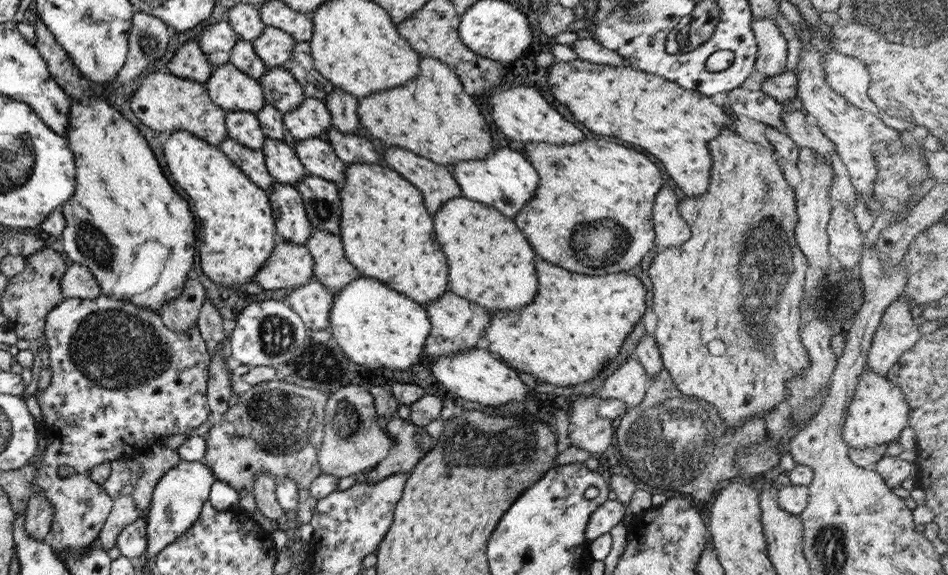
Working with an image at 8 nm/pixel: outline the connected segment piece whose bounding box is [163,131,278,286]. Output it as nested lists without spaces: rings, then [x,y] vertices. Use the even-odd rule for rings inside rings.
[[[173,131],[163,140],[169,176],[191,202],[203,274],[219,286],[238,286],[247,278],[253,279],[278,240],[267,192],[249,180],[221,150],[197,140],[189,132]]]

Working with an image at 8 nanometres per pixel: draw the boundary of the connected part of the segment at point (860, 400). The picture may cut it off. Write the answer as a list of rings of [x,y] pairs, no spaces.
[[[863,370],[858,376],[857,385],[854,388],[850,403],[847,407],[846,417],[842,424],[841,436],[843,442],[849,448],[866,449],[875,445],[889,443],[899,436],[901,429],[907,425],[908,402],[900,388],[886,376],[873,374],[869,370]]]

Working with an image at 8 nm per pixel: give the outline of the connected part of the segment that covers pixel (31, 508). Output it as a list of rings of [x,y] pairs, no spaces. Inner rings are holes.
[[[37,491],[28,498],[25,508],[24,529],[34,539],[46,540],[52,523],[53,507],[44,492]]]

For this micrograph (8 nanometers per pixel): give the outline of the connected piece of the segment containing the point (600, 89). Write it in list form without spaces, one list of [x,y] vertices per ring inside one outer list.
[[[577,58],[568,62],[553,63],[547,70],[547,86],[555,101],[565,106],[573,118],[591,132],[597,132],[599,136],[605,134],[619,138],[621,142],[629,142],[649,152],[655,160],[663,164],[665,174],[671,176],[675,186],[681,188],[685,196],[697,196],[707,188],[711,164],[707,154],[708,143],[725,127],[737,129],[736,122],[725,115],[724,107],[716,106],[709,97],[699,95],[693,90],[684,90],[672,81],[637,71],[629,65],[612,67]]]

